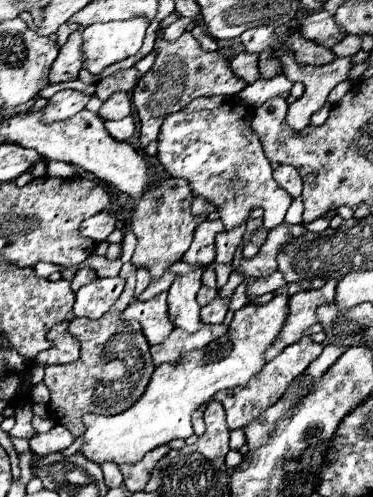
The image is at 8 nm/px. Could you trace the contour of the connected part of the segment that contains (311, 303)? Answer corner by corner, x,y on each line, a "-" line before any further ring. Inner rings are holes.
330,278
322,288
298,292
290,298
290,316
286,320
286,328
282,328
282,336
278,336
274,348
266,352
266,360
276,358
286,346
304,338
304,332
316,324
318,306
334,302
338,280
340,278

